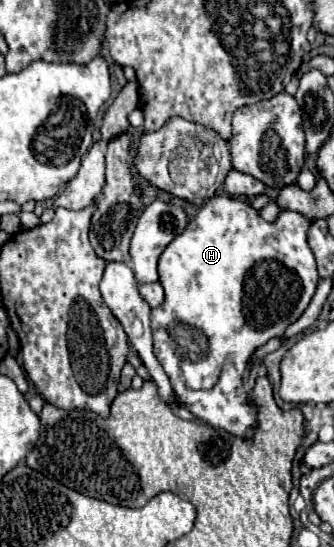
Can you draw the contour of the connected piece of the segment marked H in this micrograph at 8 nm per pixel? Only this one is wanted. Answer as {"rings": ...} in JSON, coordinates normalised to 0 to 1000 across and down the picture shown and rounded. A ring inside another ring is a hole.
{"rings":[[[683,356],[635,360],[611,375],[557,422],[491,455],[473,477],[497,547],[479,561],[455,565],[461,649],[509,689],[533,733],[593,770],[635,784],[671,784],[713,803],[743,803],[737,788],[772,777],[772,744],[754,737],[725,697],[743,656],[808,620],[850,616],[856,598],[910,572],[952,521],[946,477],[922,452],[928,408],[880,386],[844,386],[820,408],[802,408],[743,367]]]}

